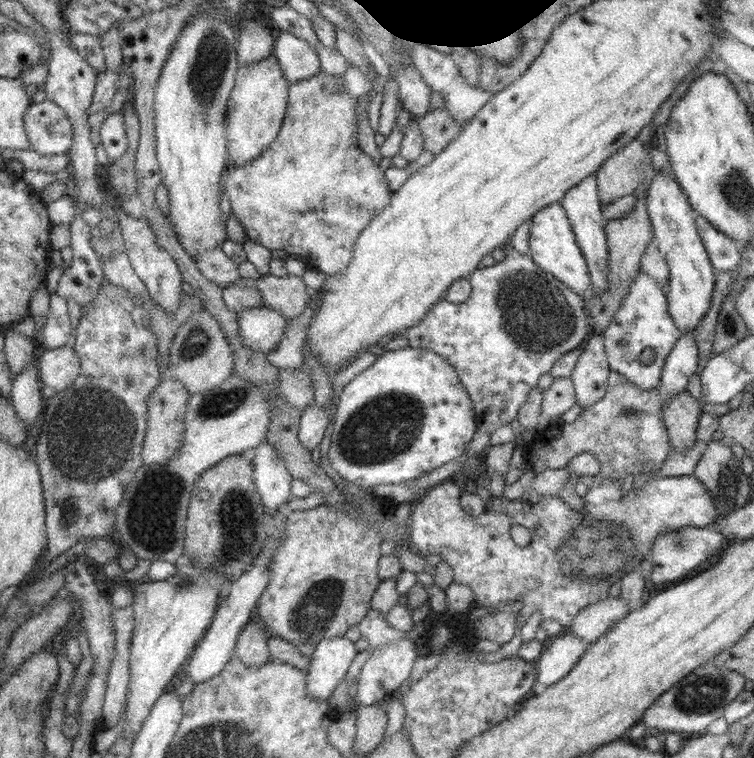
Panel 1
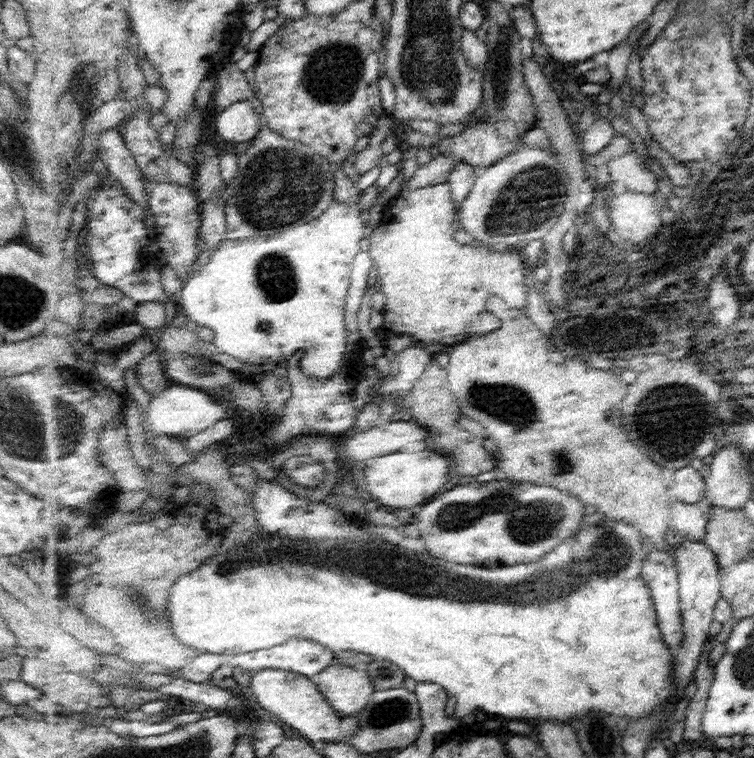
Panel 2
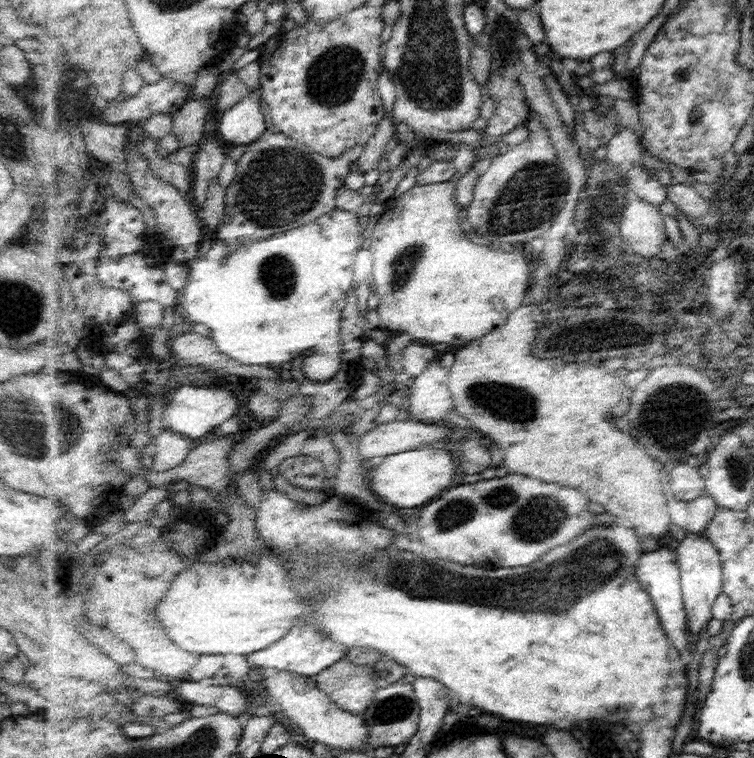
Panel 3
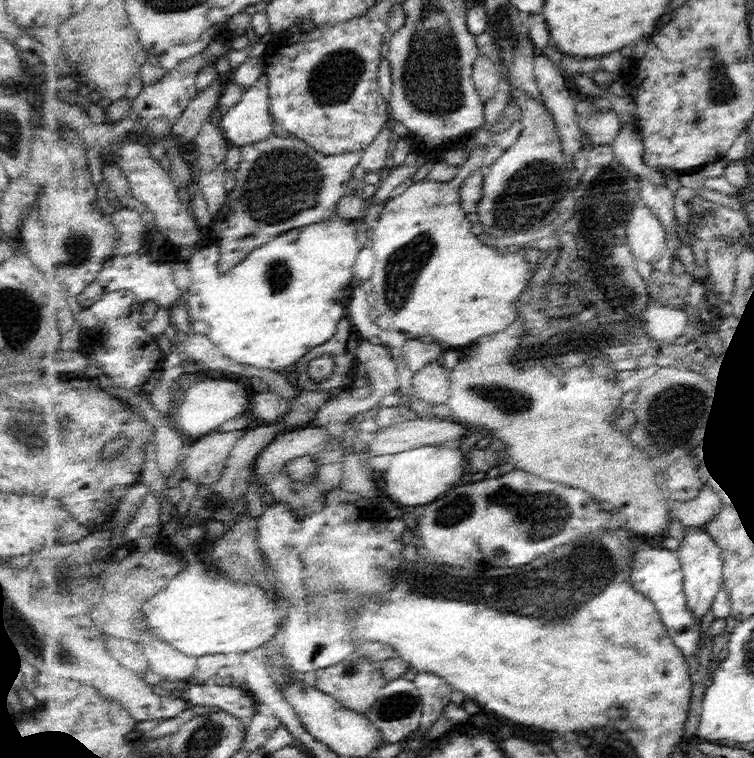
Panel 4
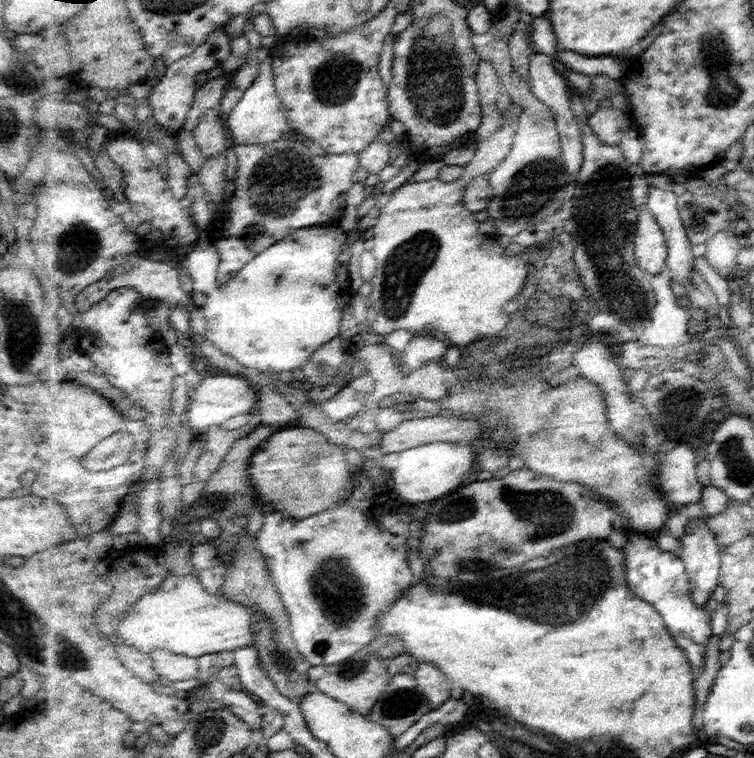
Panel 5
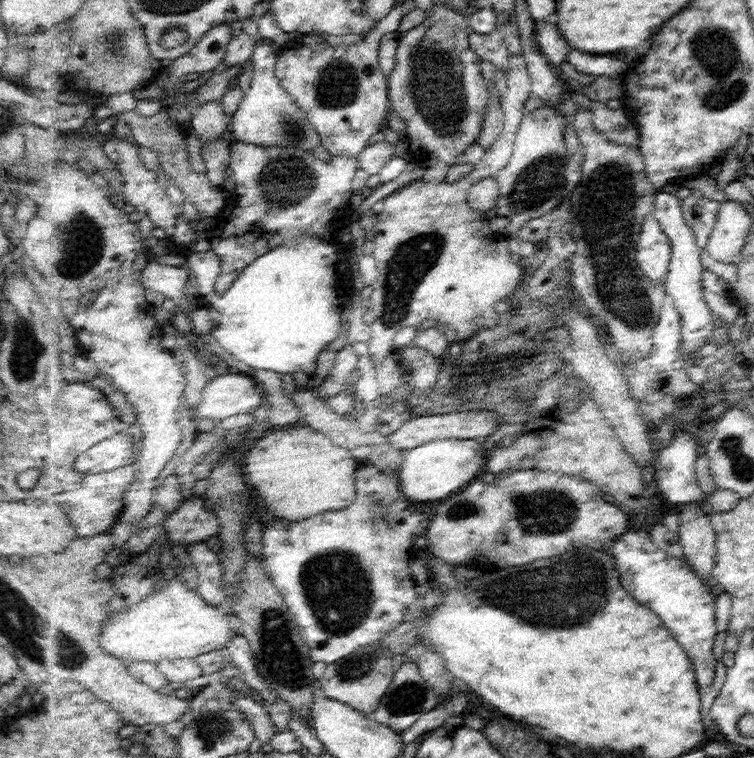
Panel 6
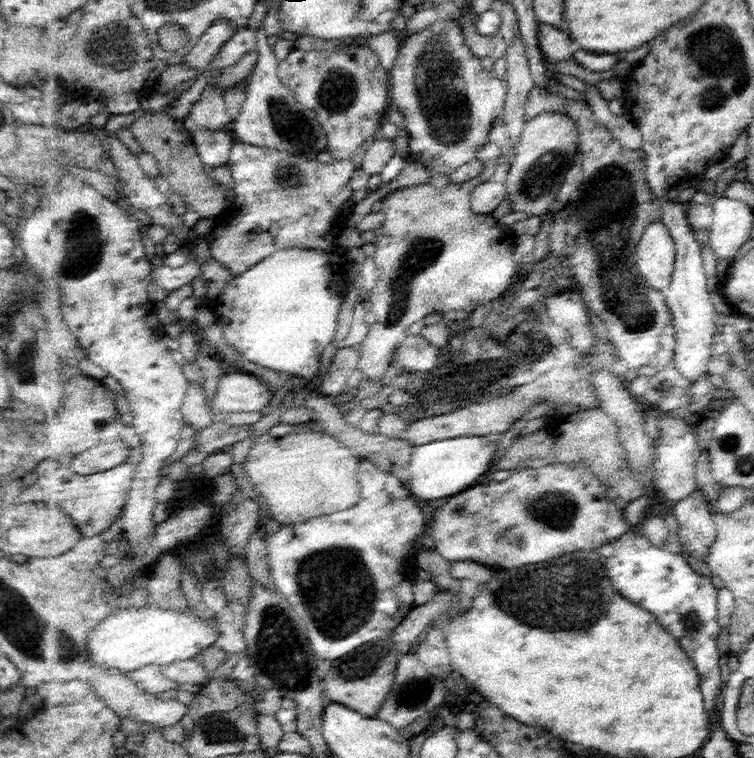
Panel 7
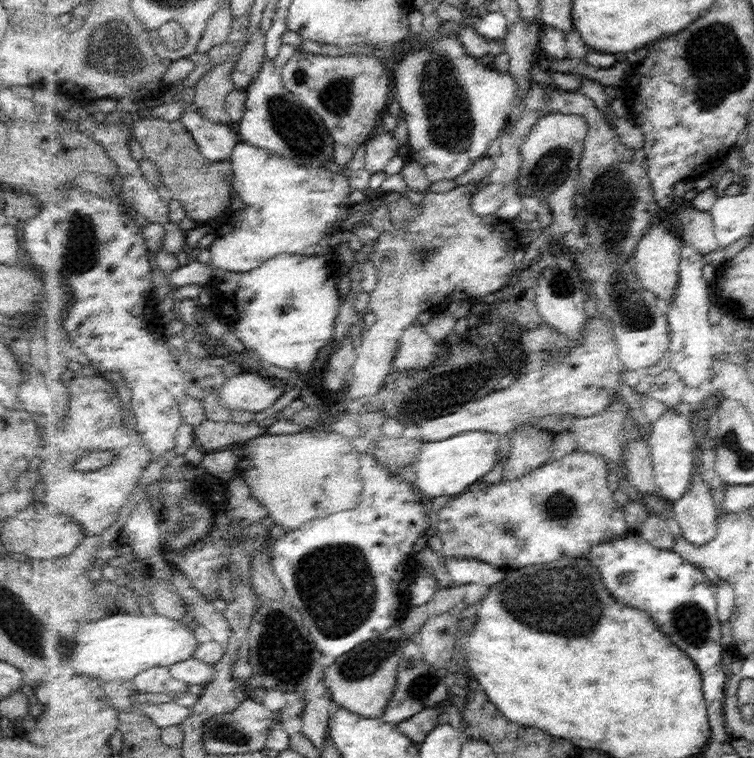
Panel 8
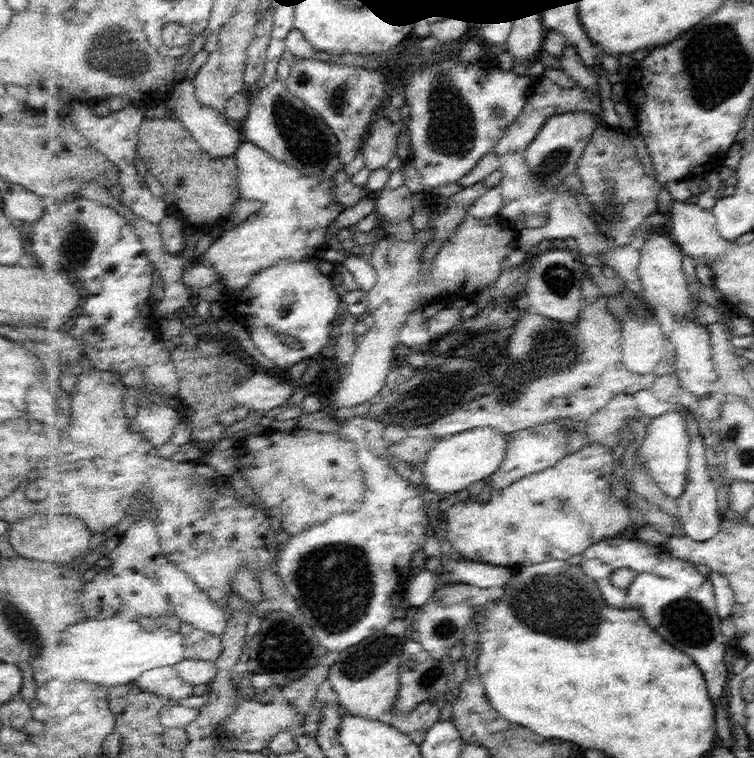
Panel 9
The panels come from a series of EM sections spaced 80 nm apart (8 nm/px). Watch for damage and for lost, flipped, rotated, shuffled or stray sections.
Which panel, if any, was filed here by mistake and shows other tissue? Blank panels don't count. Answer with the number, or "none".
1

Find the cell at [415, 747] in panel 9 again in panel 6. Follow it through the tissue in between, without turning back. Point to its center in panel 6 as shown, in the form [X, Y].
[370, 747]

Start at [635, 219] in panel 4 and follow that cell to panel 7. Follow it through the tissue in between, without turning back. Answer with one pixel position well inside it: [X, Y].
[657, 255]

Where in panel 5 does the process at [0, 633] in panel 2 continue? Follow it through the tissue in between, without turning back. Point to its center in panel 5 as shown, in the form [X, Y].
[0, 658]

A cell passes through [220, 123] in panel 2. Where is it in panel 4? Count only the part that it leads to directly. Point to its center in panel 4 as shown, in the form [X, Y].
[251, 121]

